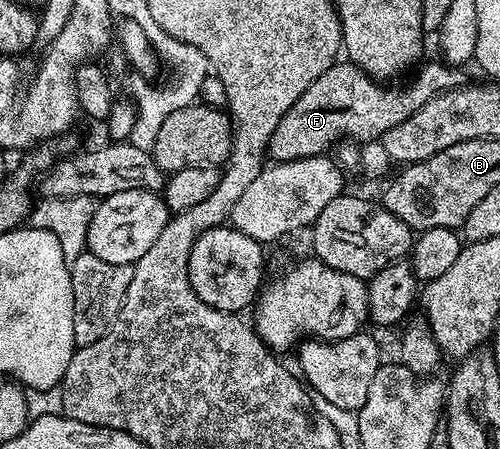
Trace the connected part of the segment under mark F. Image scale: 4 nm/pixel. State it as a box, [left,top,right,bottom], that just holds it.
[269,59,468,163]

